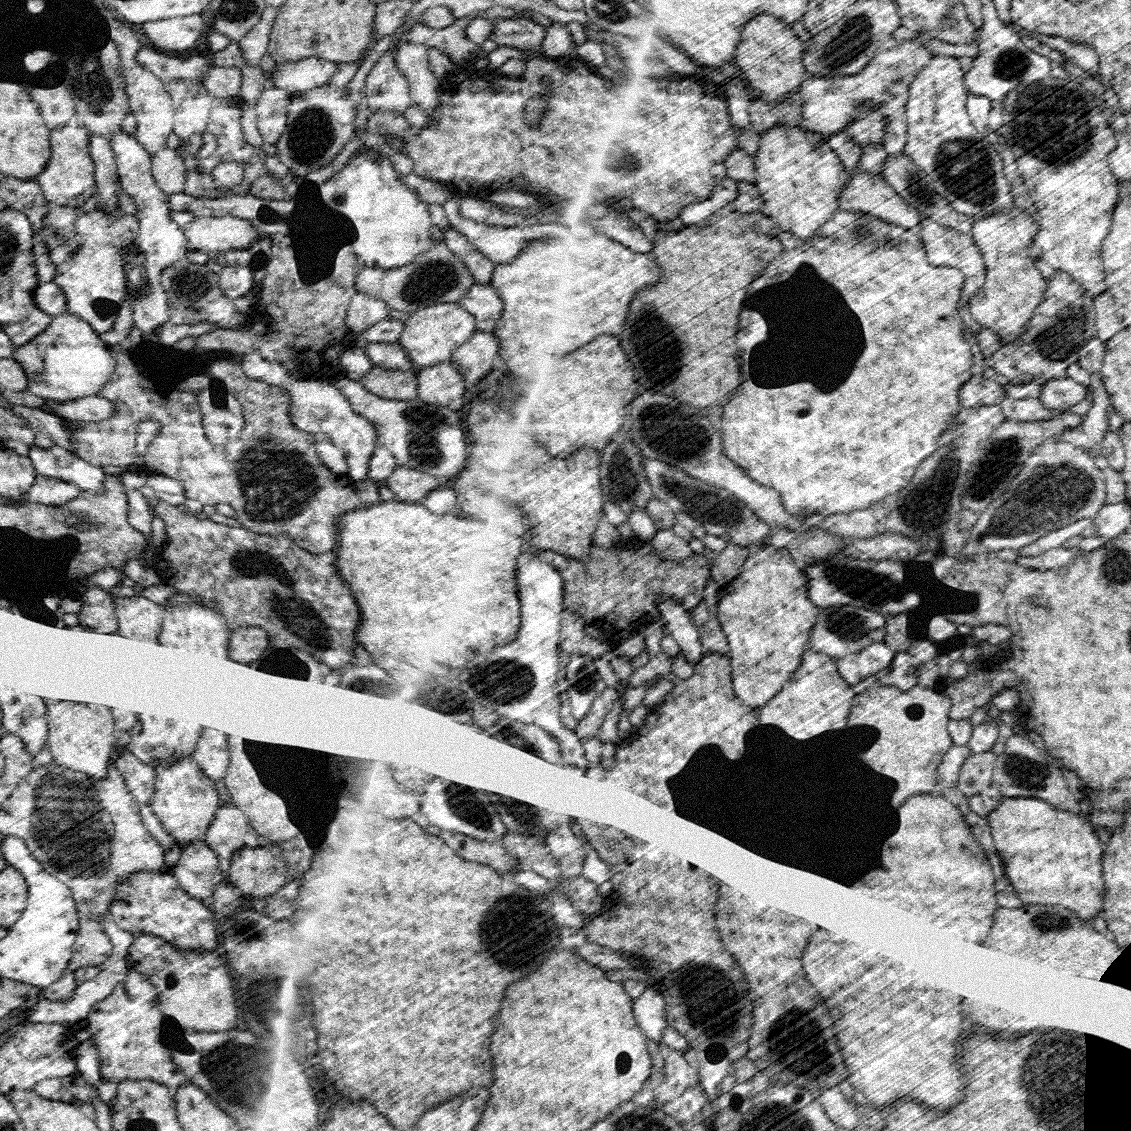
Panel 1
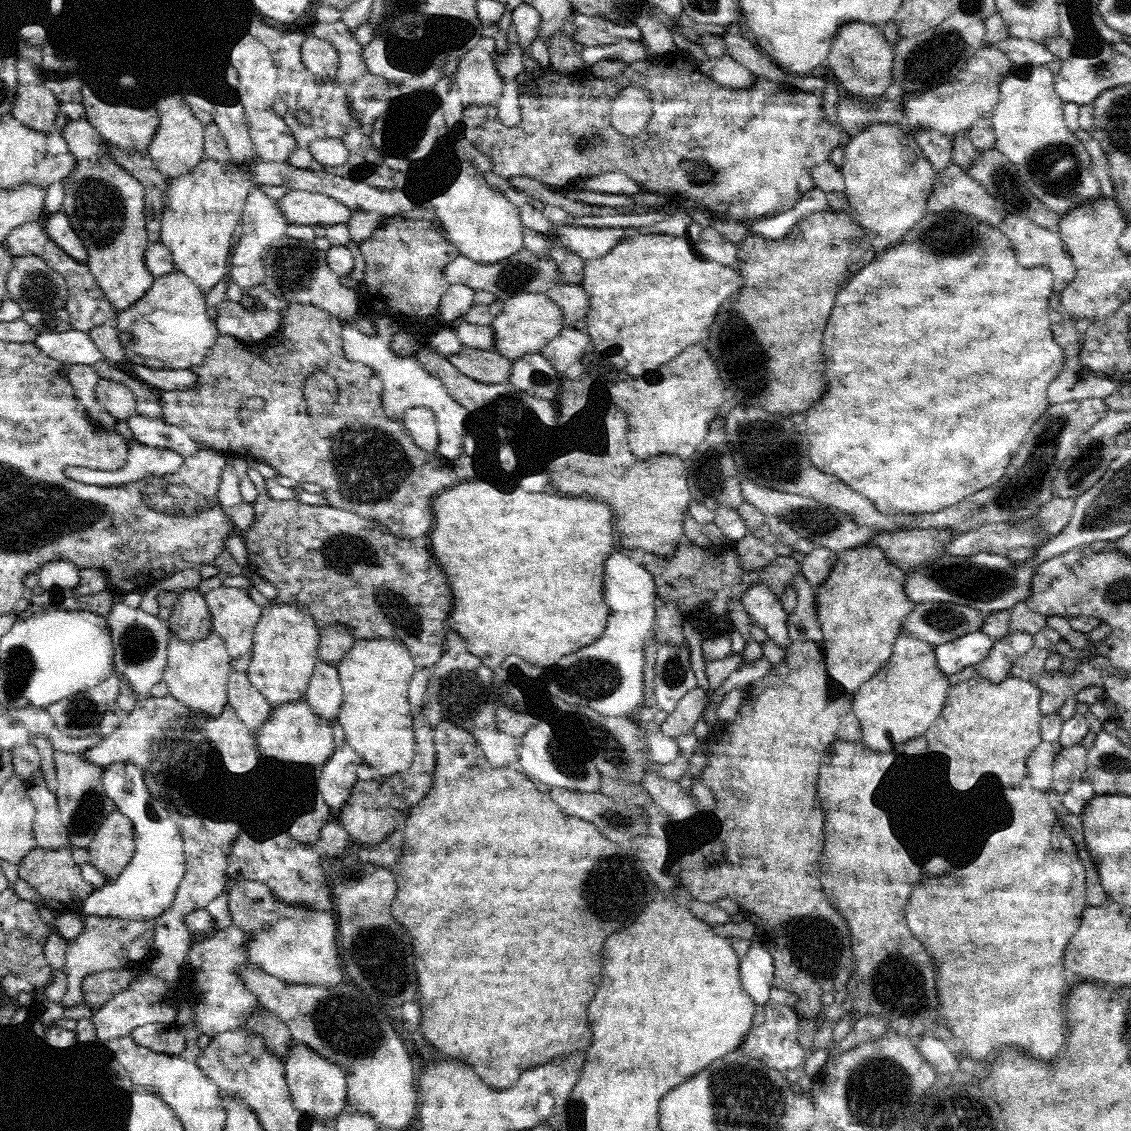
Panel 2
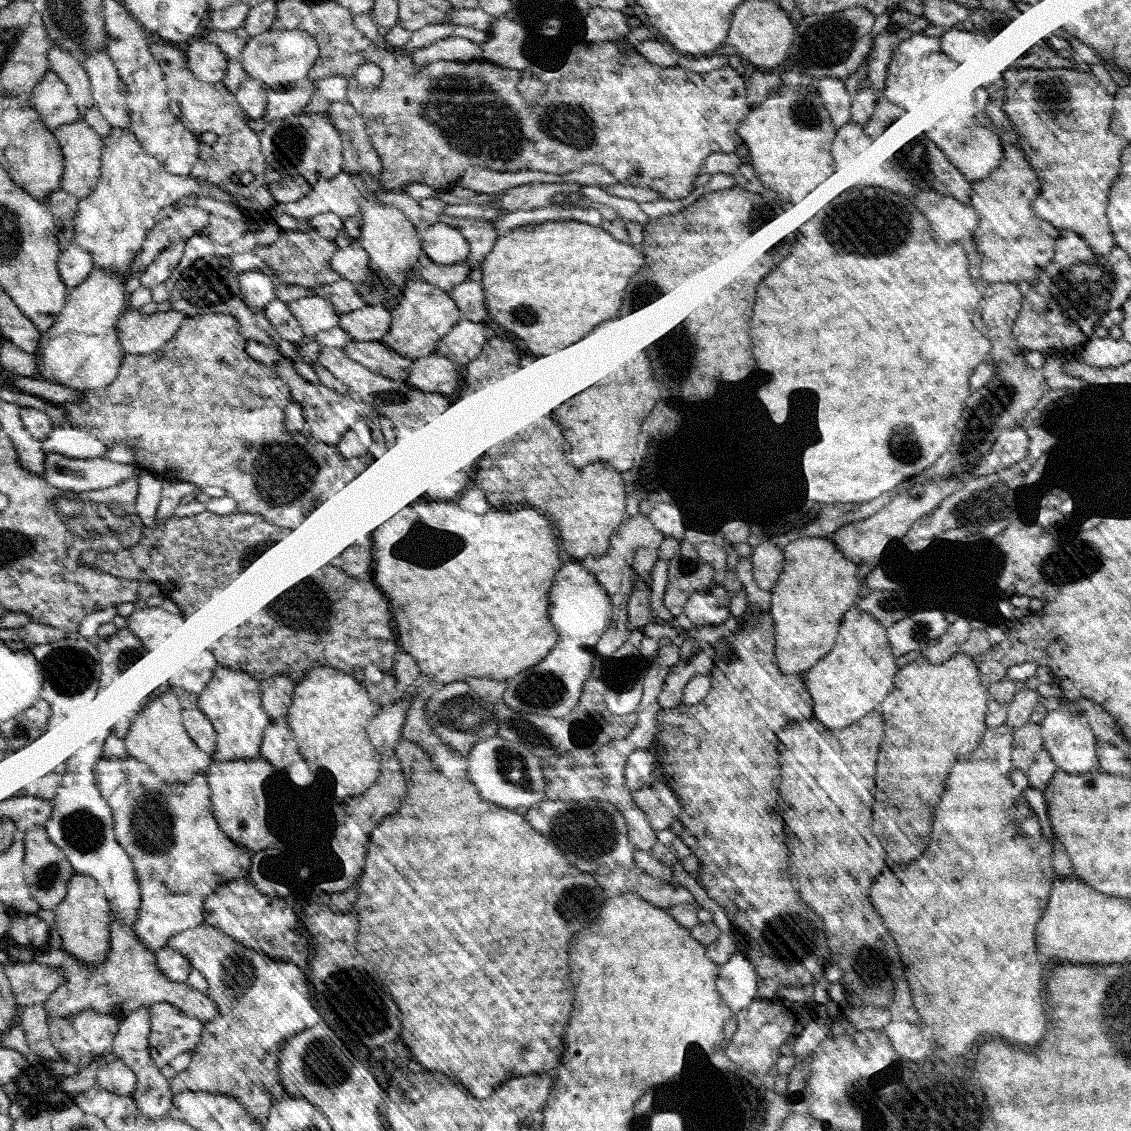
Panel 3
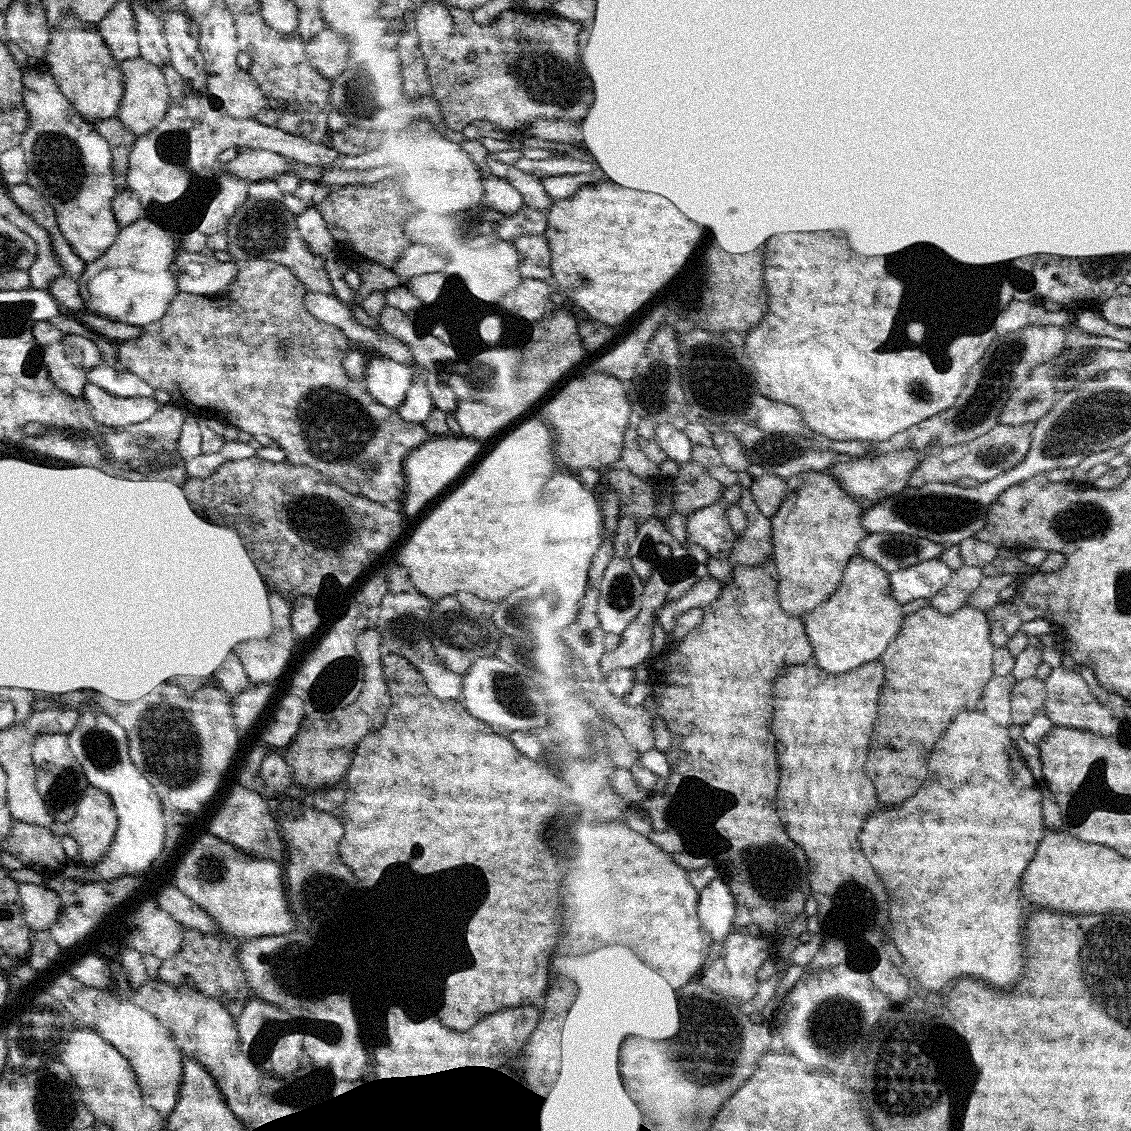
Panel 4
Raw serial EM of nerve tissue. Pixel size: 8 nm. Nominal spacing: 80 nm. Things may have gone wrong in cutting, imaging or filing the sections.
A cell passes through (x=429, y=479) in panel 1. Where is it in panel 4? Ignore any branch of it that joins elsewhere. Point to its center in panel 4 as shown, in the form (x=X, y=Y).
(x=477, y=421)

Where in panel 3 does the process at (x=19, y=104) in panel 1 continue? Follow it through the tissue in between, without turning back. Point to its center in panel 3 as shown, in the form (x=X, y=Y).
(x=31, y=155)

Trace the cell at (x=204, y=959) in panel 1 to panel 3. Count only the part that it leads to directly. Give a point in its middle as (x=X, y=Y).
(x=261, y=1003)

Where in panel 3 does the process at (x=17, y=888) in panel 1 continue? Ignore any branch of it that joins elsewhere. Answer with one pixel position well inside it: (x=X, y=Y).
(x=85, y=920)

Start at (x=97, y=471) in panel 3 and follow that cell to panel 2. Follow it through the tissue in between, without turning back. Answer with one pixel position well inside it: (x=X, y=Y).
(x=146, y=461)

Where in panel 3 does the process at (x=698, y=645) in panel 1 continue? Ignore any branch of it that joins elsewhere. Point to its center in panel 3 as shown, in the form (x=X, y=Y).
(x=710, y=606)

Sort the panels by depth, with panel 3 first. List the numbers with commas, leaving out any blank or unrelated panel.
3, 4, 2, 1

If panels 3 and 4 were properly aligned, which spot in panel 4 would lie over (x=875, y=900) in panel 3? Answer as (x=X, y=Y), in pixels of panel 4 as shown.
(x=862, y=834)

